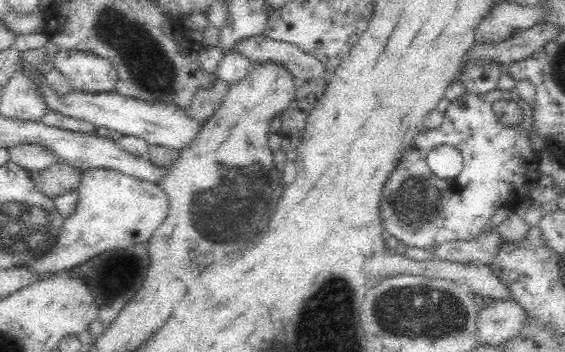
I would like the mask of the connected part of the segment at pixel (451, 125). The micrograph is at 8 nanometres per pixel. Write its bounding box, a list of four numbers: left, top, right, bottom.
[379,89,540,252]

